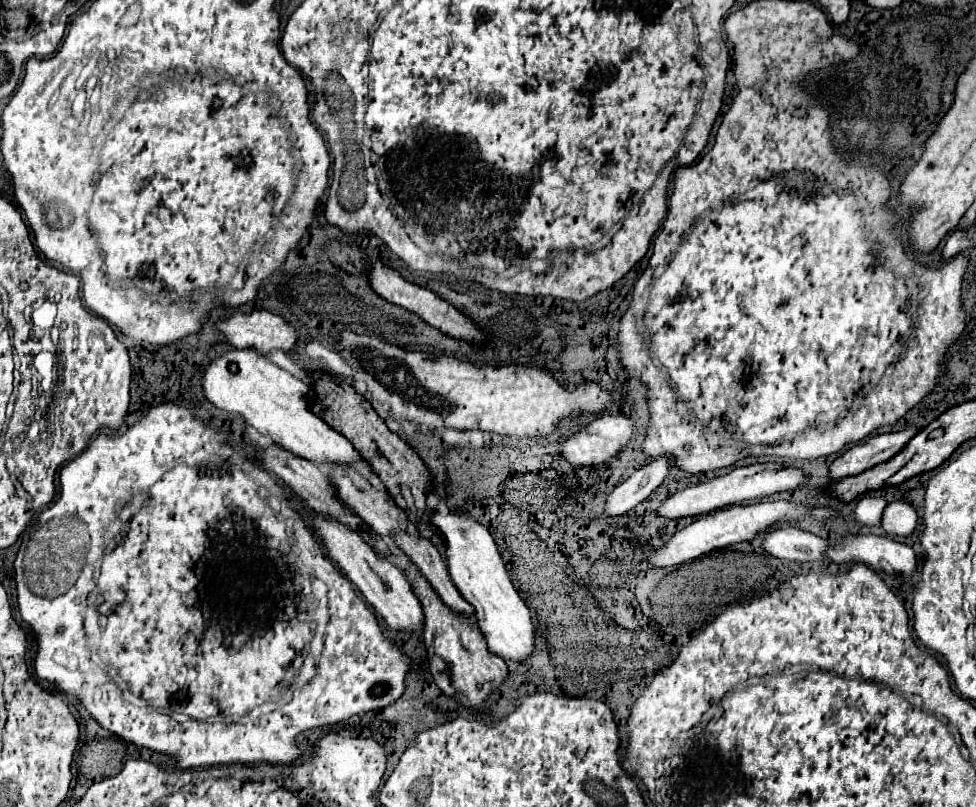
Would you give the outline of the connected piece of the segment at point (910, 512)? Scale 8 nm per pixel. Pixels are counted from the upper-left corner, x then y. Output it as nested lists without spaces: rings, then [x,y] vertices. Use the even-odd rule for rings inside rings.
[[[889,502],[883,510],[881,528],[893,536],[909,536],[917,526],[917,512],[907,502]]]

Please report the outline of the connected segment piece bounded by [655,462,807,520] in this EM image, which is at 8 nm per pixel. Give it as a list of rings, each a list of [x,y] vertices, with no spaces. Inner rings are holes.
[[[767,462],[767,464],[749,464],[749,466],[741,466],[731,470],[729,474],[717,476],[713,480],[701,482],[697,486],[685,488],[673,496],[669,496],[657,510],[657,516],[663,518],[683,518],[683,516],[699,516],[699,514],[707,514],[731,504],[741,504],[745,500],[755,500],[755,498],[763,498],[775,492],[783,492],[783,490],[795,490],[799,484],[807,482],[807,476],[797,470],[797,468],[785,468],[779,466],[777,462]]]

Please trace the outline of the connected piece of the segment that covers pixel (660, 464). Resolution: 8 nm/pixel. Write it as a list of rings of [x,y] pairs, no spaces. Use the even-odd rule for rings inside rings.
[[[657,458],[649,466],[635,470],[631,478],[615,486],[613,492],[607,496],[603,516],[615,518],[635,508],[663,482],[663,478],[667,476],[667,468],[669,468],[669,458]]]

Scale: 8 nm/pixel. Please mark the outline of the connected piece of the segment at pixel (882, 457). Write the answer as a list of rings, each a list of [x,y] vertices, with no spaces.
[[[913,426],[899,430],[899,432],[887,432],[887,434],[877,434],[869,440],[865,440],[863,444],[855,444],[853,448],[849,448],[847,452],[843,452],[841,456],[837,456],[833,460],[833,464],[829,466],[829,476],[831,480],[839,480],[845,476],[853,476],[853,474],[861,474],[877,464],[887,462],[889,458],[893,458],[897,452],[903,450],[903,446],[917,434],[917,430]]]

